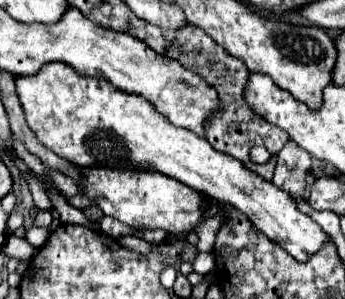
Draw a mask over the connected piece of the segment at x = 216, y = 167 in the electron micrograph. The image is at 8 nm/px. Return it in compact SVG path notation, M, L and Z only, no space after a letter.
M62 62L44 64L38 74L16 78L16 90L26 122L36 138L74 166L148 170L170 176L208 198L232 204L236 210L244 212L260 232L300 262L306 262L318 252L328 238L308 214L296 208L288 192L256 176L244 168L240 160L216 152L194 132L172 126L142 96L124 94L102 78L80 76Z

